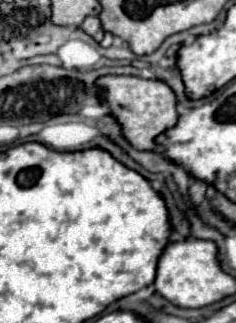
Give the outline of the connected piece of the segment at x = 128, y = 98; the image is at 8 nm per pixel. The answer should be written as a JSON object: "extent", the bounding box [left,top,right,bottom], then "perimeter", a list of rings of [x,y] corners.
{"extent":[97,75,179,151],"perimeter":[[[107,75],[97,81],[99,87],[103,87],[105,101],[109,103],[113,115],[123,127],[123,135],[129,139],[129,143],[135,149],[145,149],[145,151],[157,151],[159,145],[155,137],[159,133],[175,127],[179,115],[177,115],[177,101],[173,89],[155,79],[143,79],[143,77],[127,77],[127,75]]]}

